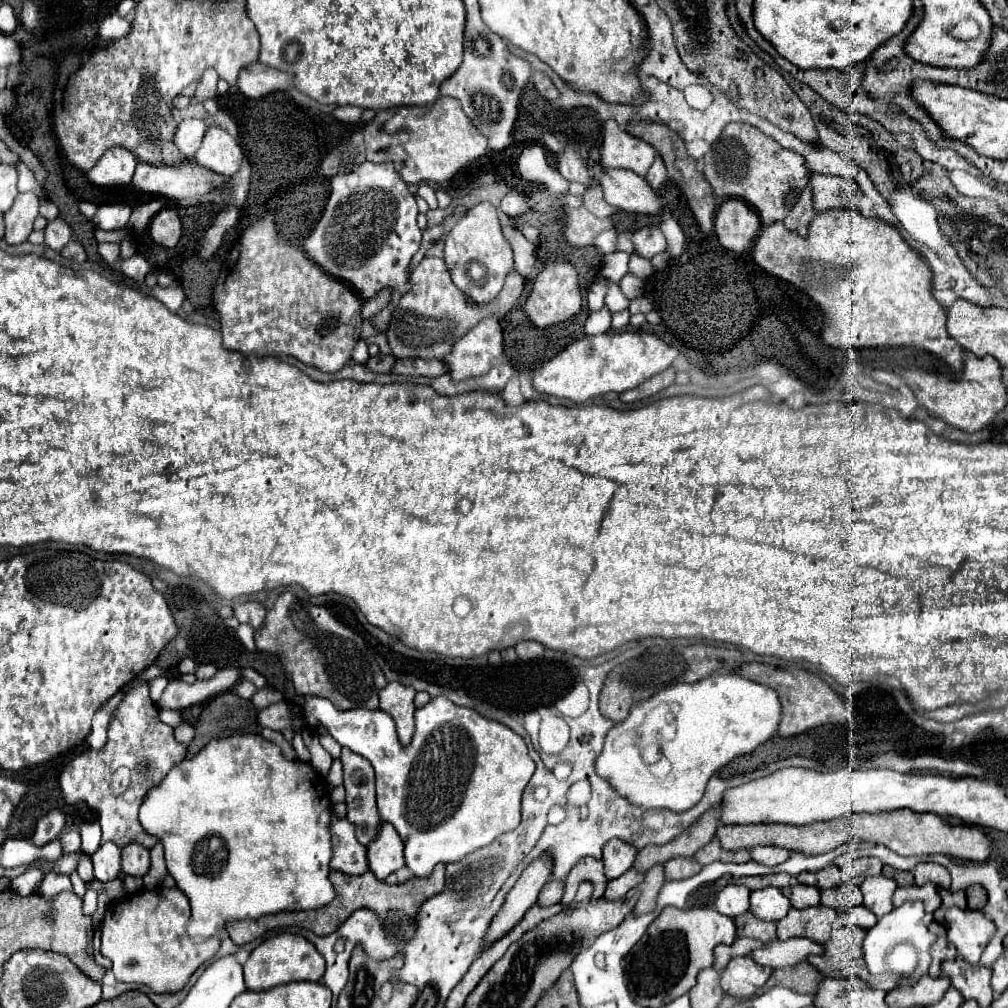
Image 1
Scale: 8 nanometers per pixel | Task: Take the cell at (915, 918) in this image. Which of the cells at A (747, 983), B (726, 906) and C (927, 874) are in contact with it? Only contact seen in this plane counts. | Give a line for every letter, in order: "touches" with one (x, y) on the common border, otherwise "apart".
A: apart
B: apart
C: apart

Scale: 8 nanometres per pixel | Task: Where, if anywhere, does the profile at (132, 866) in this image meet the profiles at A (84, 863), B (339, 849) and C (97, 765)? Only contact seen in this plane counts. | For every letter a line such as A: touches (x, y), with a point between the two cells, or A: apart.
A: apart
B: apart
C: touches (136, 842)

